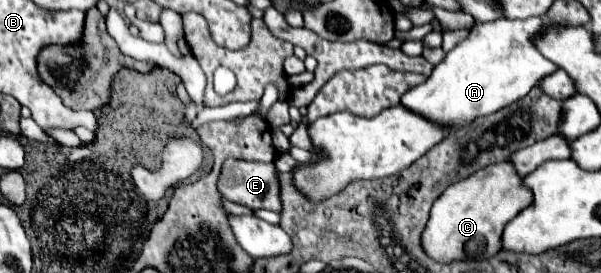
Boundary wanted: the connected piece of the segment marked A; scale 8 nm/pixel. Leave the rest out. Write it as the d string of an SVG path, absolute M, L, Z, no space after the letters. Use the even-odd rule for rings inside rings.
M503 17L489 23L475 23L469 37L445 55L445 59L433 69L431 77L401 97L401 105L429 121L453 129L461 129L475 117L491 115L497 109L511 105L525 97L541 79L559 69L545 59L535 45L535 39L549 27L551 25L545 17Z

